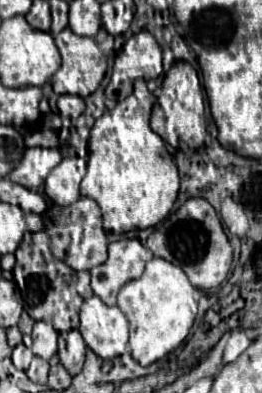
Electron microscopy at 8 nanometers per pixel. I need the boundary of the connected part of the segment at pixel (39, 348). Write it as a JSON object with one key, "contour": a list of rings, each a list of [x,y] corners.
{"contour":[[[36,321],[34,323],[34,331],[32,331],[32,353],[42,357],[42,359],[50,359],[56,351],[58,351],[58,331],[46,323],[46,321]]]}

